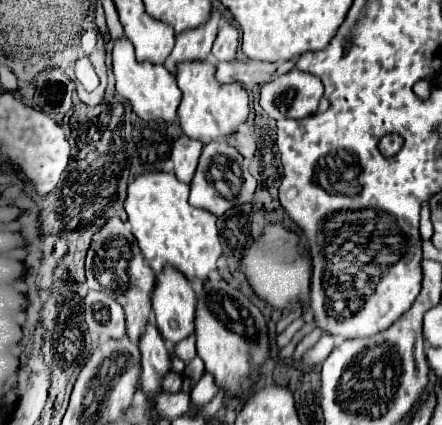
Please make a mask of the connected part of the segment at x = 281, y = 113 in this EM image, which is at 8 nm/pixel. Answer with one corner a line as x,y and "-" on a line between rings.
291,69
285,75
273,77
261,89
261,107
273,119
307,117
315,113
323,97
323,83
311,73

